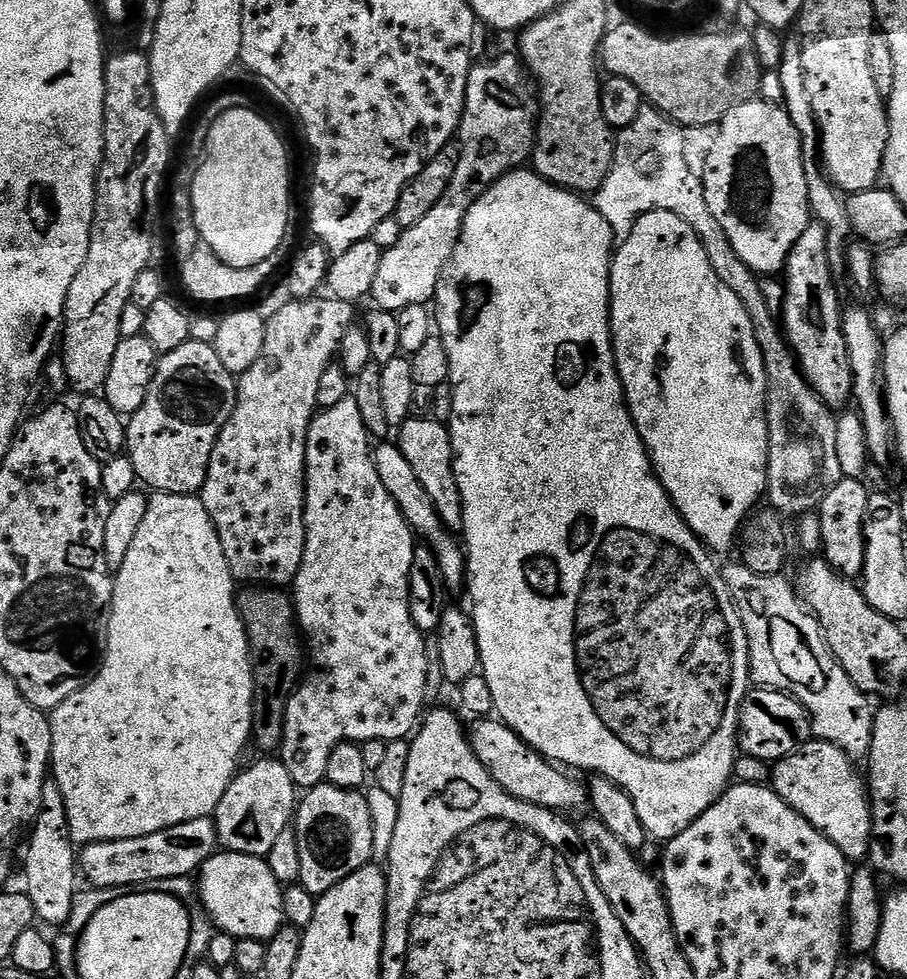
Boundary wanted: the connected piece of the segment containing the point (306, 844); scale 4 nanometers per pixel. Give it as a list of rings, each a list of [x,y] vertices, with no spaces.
[[[327,782],[307,789],[294,813],[294,831],[298,838],[298,859],[302,861],[302,874],[298,883],[314,897],[323,896],[334,886],[338,886],[338,882],[350,878],[350,874],[364,868],[373,859],[374,825],[371,821],[370,806],[363,791],[339,788]]]

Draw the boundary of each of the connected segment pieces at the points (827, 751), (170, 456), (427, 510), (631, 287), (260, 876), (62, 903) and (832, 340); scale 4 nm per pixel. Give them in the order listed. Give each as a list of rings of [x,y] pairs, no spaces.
[[[815,738],[803,744],[798,752],[790,754],[785,760],[777,760],[771,765],[772,778],[770,787],[777,792],[806,822],[810,822],[834,846],[842,850],[842,854],[850,862],[865,859],[872,845],[872,801],[868,794],[865,777],[856,769],[857,761],[842,751],[837,744]]]
[[[199,338],[188,340],[178,350],[170,350],[159,357],[156,374],[152,379],[146,402],[127,421],[128,442],[126,454],[134,462],[137,481],[145,489],[152,488],[153,493],[182,494],[194,496],[203,493],[206,474],[210,466],[210,454],[218,442],[218,434],[230,422],[236,405],[237,377],[222,366],[215,347],[211,343],[203,344]]]
[[[377,443],[374,448],[374,459],[378,478],[382,478],[382,486],[386,486],[386,491],[389,492],[390,498],[394,498],[398,510],[402,510],[402,514],[411,526],[413,533],[427,547],[431,548],[433,554],[438,558],[438,566],[442,566],[445,589],[463,589],[466,584],[466,553],[461,541],[444,527],[442,518],[438,518],[438,510],[434,510],[434,502],[430,502],[430,494],[426,494],[422,482],[418,482],[418,477],[410,467],[410,462],[406,462],[406,458],[402,458],[399,443]]]
[[[647,212],[642,218],[638,218],[638,222],[634,226],[634,230],[630,230],[630,238],[626,238],[624,244],[619,245],[615,249],[612,258],[612,273],[610,274],[610,298],[612,299],[612,349],[616,355],[616,369],[620,375],[620,381],[624,387],[624,401],[628,403],[628,412],[632,415],[632,421],[636,423],[638,434],[642,438],[644,448],[648,452],[648,457],[652,463],[652,468],[656,471],[656,477],[660,479],[660,484],[666,490],[666,494],[672,500],[672,505],[678,510],[678,514],[688,523],[690,530],[699,540],[703,540],[705,545],[713,553],[728,552],[737,543],[740,529],[744,527],[745,520],[753,515],[755,506],[759,500],[765,499],[768,491],[768,423],[766,422],[766,366],[762,362],[762,350],[758,350],[758,338],[754,338],[754,326],[750,322],[750,314],[746,314],[746,306],[742,306],[742,302],[738,302],[738,297],[730,290],[730,286],[726,286],[726,282],[722,282],[722,278],[718,278],[718,274],[714,274],[714,266],[710,266],[710,258],[706,254],[706,250],[702,246],[702,242],[698,238],[698,234],[694,234],[694,230],[690,226],[686,226],[686,222],[682,222],[682,218],[678,218],[678,214],[673,212]]]
[[[227,850],[217,851],[206,861],[198,871],[198,890],[200,886],[200,900],[204,903],[203,911],[210,917],[213,925],[221,933],[228,933],[237,938],[254,938],[269,941],[279,928],[283,928],[284,919],[284,888],[274,878],[274,870],[270,870],[267,859],[262,856],[251,856],[241,852]]]
[[[48,779],[42,790],[42,806],[30,825],[32,837],[28,840],[28,853],[24,856],[24,884],[26,893],[41,925],[63,929],[70,918],[78,884],[78,848],[72,843],[70,822],[66,818],[66,802],[55,780]]]
[[[819,222],[809,223],[807,230],[794,242],[794,250],[790,250],[788,260],[784,263],[782,281],[785,288],[784,311],[782,313],[782,331],[792,352],[796,355],[796,363],[806,382],[816,392],[818,398],[833,410],[844,410],[853,403],[852,375],[850,374],[850,358],[846,354],[846,338],[844,337],[844,321],[840,296],[836,293],[837,277],[830,266],[828,253],[828,230]]]

